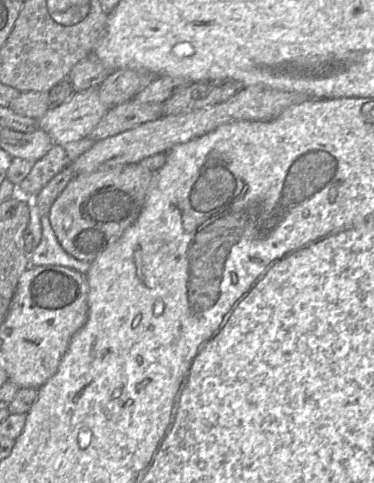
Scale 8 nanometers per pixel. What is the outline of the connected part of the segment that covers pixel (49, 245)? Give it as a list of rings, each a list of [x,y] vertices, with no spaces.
[[[49,213],[41,215],[41,227],[41,241],[29,257],[30,266],[64,266],[86,275],[91,262],[78,260],[62,248],[51,227]]]

